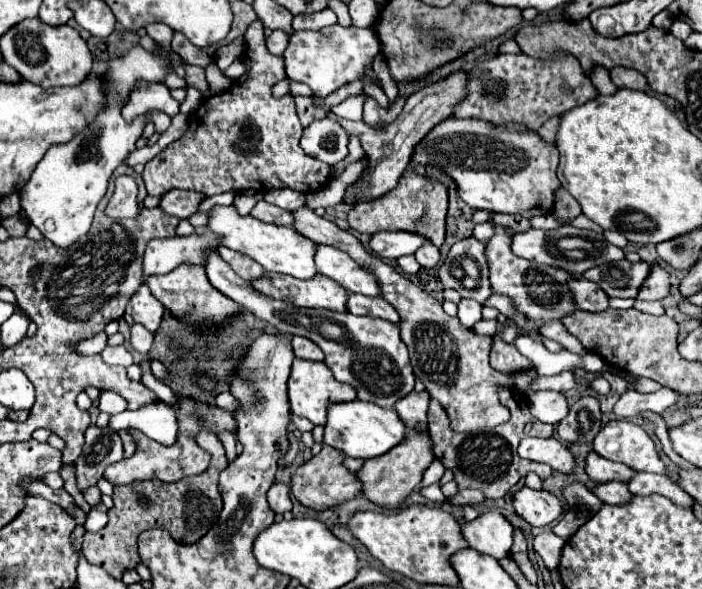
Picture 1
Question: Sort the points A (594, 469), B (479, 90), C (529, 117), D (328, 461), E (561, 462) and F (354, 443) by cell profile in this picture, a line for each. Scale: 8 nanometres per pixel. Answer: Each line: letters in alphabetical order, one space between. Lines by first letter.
A
B C
D
E
F

